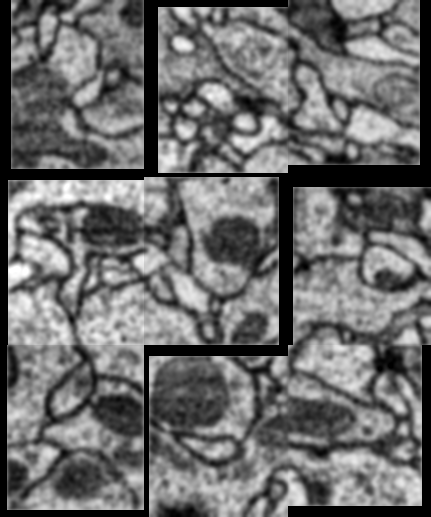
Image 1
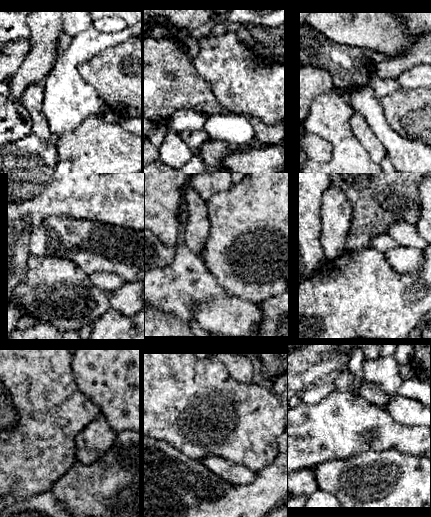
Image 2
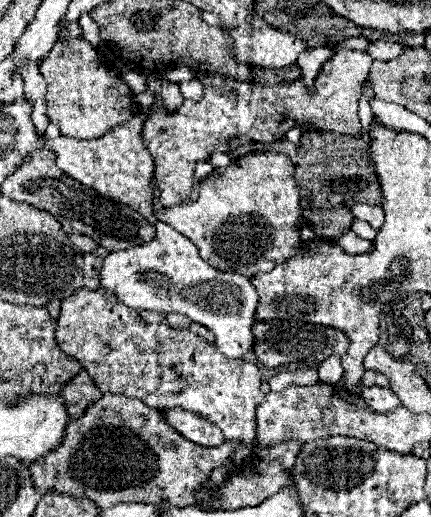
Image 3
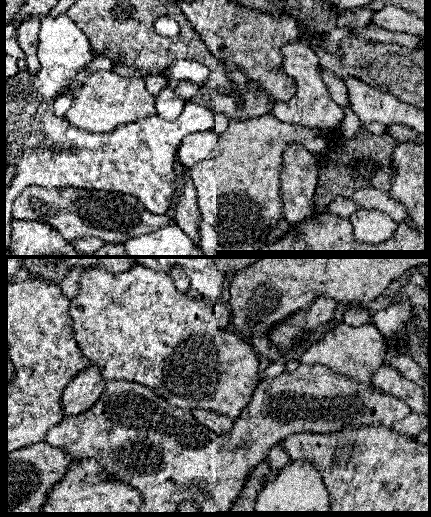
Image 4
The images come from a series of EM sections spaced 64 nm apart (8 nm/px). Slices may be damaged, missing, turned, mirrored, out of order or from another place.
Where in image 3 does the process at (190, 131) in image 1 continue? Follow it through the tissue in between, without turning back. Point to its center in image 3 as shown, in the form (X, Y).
(172, 95)

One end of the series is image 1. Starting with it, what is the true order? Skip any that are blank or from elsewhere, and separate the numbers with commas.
1, 4, 2, 3

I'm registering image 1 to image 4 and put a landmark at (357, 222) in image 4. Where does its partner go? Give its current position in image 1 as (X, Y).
(371, 260)

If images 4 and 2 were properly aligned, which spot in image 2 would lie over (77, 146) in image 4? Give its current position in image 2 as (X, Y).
(95, 185)

